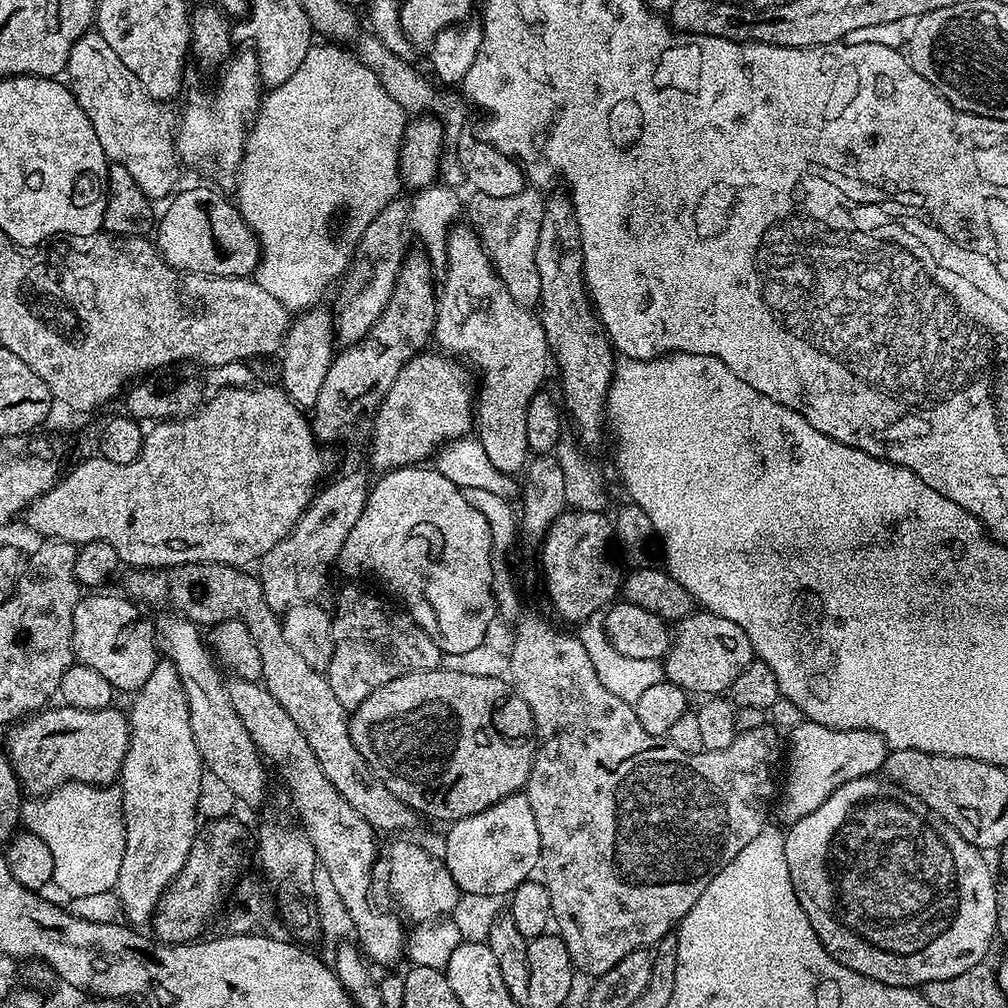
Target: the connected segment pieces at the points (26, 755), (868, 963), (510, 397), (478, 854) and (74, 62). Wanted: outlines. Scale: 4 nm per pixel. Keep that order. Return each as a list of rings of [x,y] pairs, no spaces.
[[[67,706],[52,707],[21,719],[8,736],[6,755],[25,793],[43,798],[61,784],[111,785],[119,777],[128,753],[127,715],[123,711],[120,713],[116,706],[93,712]]]
[[[879,775],[863,776],[854,782],[846,782],[846,786],[838,786],[826,802],[822,802],[819,812],[806,814],[796,824],[787,829],[784,837],[786,864],[790,870],[792,885],[796,891],[802,910],[806,910],[806,918],[810,918],[810,926],[814,926],[814,934],[842,966],[857,972],[863,979],[874,978],[886,986],[919,989],[931,980],[955,978],[970,970],[970,966],[981,963],[985,959],[992,940],[996,936],[996,886],[992,880],[992,872],[984,861],[985,853],[974,847],[966,838],[962,838],[938,814],[934,814],[914,794],[893,784]]]
[[[460,222],[448,233],[446,271],[448,277],[445,278],[444,284],[442,280],[442,291],[436,306],[435,347],[480,371],[478,391],[474,396],[474,428],[478,439],[493,466],[509,474],[519,473],[530,456],[526,442],[526,406],[530,406],[530,398],[534,398],[534,394],[541,391],[543,384],[540,383],[548,372],[548,364],[550,368],[546,330],[540,324],[539,315],[533,314],[529,309],[519,308],[510,298],[506,286],[502,286],[502,278],[496,275],[475,227],[468,225],[467,228],[464,222]]]
[[[523,791],[502,798],[502,802],[494,802],[494,806],[478,814],[463,816],[449,828],[452,829],[444,840],[442,859],[461,893],[507,897],[537,871],[540,862],[538,825],[534,823],[534,810],[530,810]]]
[[[94,30],[84,33],[71,47],[66,74],[108,160],[124,166],[149,199],[167,199],[177,189],[182,165],[176,152],[174,126],[162,110],[161,101],[146,93],[142,82]]]

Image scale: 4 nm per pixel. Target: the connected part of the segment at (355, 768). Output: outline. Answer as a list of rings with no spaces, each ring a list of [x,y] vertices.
[[[177,564],[174,568],[132,568],[125,571],[123,595],[127,599],[135,602],[137,605],[153,604],[160,608],[163,604],[173,604],[175,611],[185,619],[192,621],[197,626],[215,626],[223,620],[237,620],[250,630],[254,642],[258,646],[258,654],[262,658],[262,683],[274,698],[278,698],[280,705],[294,718],[298,730],[306,738],[310,750],[314,750],[314,758],[318,758],[318,766],[322,766],[322,774],[330,778],[334,790],[370,822],[370,826],[376,829],[377,833],[396,832],[399,828],[408,828],[415,820],[418,820],[417,813],[413,812],[408,805],[403,804],[399,798],[391,792],[386,785],[381,784],[372,773],[371,766],[362,758],[358,752],[348,729],[350,719],[349,713],[334,698],[334,690],[330,690],[330,682],[327,675],[323,672],[316,672],[310,665],[300,657],[290,642],[286,642],[286,634],[281,617],[272,611],[271,606],[266,602],[264,591],[260,585],[259,579],[255,575],[247,576],[243,567],[234,564]]]

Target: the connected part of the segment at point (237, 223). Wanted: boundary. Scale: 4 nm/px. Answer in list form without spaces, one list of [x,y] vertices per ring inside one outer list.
[[[188,188],[185,192],[182,192],[182,190],[177,191],[175,195],[171,197],[170,203],[171,202],[172,205],[170,205],[165,212],[162,212],[162,215],[159,217],[158,227],[154,232],[154,243],[160,250],[160,256],[167,264],[175,268],[180,268],[184,272],[197,272],[203,276],[238,276],[241,278],[248,278],[255,273],[257,266],[260,264],[260,243],[254,234],[254,230],[244,221],[239,208],[236,207],[235,203],[233,203],[229,197],[227,200],[222,193],[215,192],[212,188]]]

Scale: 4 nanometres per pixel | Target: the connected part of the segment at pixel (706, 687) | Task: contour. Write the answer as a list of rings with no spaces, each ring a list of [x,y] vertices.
[[[693,610],[686,618],[682,618],[672,632],[672,645],[668,647],[668,655],[664,657],[664,675],[671,684],[677,684],[689,694],[704,692],[705,697],[727,693],[728,687],[750,666],[754,658],[750,638],[746,638],[746,630],[730,618],[722,618],[713,612]]]

